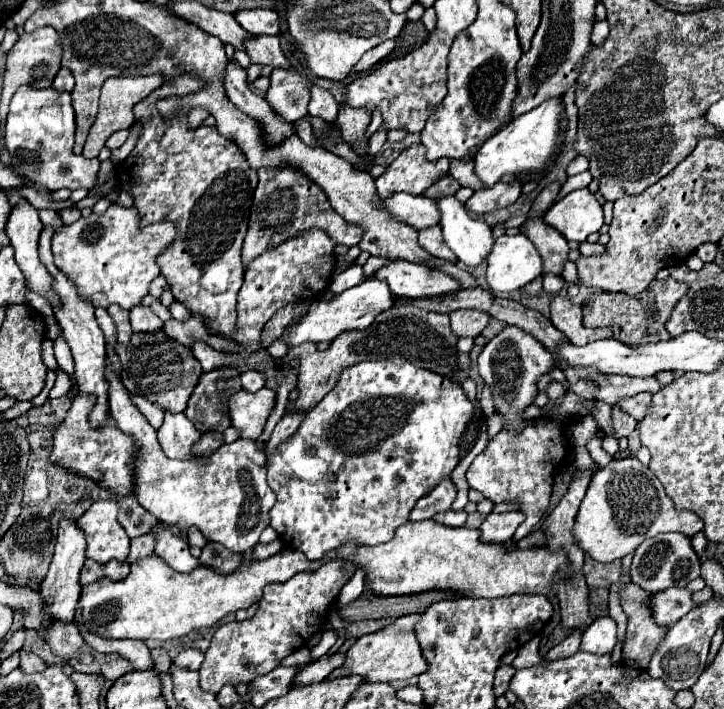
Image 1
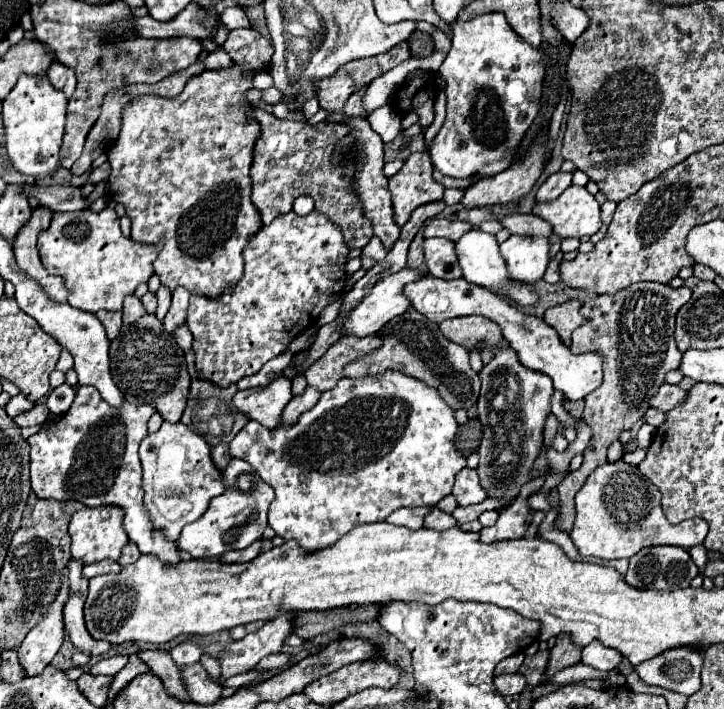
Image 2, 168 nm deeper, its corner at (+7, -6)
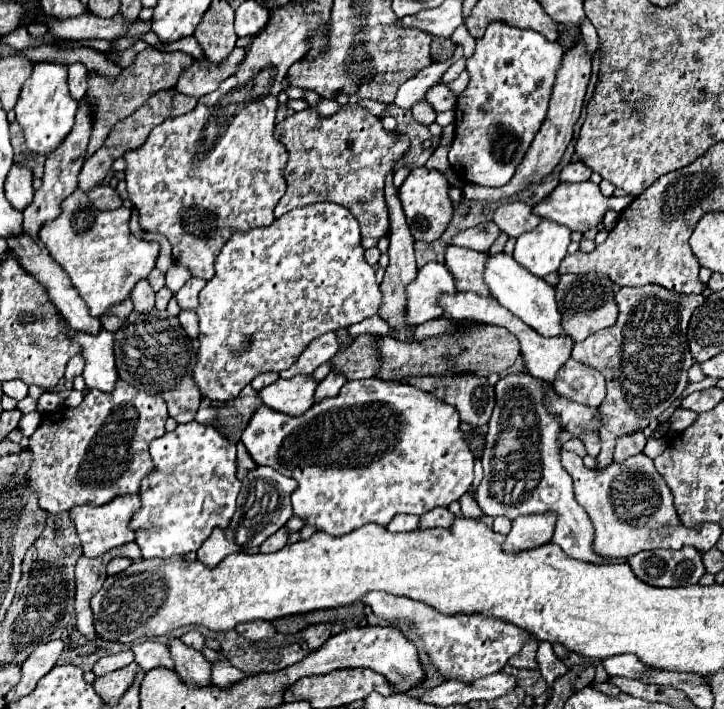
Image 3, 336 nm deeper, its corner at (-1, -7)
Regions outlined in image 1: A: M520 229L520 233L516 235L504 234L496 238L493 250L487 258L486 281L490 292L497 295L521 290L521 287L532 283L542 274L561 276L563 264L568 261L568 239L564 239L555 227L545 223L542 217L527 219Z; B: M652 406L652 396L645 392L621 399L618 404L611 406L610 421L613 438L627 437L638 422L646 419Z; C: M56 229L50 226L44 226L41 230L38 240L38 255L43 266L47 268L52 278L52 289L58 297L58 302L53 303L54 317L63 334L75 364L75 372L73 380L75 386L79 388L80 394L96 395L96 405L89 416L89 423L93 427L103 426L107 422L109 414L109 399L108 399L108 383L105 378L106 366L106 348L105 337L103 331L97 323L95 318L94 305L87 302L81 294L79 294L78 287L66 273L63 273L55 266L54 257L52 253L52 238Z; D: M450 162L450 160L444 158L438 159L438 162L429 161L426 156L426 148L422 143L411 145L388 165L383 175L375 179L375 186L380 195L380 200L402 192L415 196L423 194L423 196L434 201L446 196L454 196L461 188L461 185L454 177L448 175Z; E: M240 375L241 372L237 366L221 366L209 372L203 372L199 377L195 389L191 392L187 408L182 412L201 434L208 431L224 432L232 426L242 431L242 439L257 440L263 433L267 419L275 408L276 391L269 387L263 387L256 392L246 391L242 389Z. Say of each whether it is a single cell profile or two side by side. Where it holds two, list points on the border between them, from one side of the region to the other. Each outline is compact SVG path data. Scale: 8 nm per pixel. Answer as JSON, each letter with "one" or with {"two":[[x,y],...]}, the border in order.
{"A":{"two":[[520,233],[522,232],[538,250],[542,258],[543,273]]},"B":{"two":[[617,405],[628,414],[638,421]]},"C":"one","D":{"two":[[447,175],[440,178],[422,193]]},"E":{"two":[[241,389],[237,390],[228,399],[228,410],[232,425]]}}

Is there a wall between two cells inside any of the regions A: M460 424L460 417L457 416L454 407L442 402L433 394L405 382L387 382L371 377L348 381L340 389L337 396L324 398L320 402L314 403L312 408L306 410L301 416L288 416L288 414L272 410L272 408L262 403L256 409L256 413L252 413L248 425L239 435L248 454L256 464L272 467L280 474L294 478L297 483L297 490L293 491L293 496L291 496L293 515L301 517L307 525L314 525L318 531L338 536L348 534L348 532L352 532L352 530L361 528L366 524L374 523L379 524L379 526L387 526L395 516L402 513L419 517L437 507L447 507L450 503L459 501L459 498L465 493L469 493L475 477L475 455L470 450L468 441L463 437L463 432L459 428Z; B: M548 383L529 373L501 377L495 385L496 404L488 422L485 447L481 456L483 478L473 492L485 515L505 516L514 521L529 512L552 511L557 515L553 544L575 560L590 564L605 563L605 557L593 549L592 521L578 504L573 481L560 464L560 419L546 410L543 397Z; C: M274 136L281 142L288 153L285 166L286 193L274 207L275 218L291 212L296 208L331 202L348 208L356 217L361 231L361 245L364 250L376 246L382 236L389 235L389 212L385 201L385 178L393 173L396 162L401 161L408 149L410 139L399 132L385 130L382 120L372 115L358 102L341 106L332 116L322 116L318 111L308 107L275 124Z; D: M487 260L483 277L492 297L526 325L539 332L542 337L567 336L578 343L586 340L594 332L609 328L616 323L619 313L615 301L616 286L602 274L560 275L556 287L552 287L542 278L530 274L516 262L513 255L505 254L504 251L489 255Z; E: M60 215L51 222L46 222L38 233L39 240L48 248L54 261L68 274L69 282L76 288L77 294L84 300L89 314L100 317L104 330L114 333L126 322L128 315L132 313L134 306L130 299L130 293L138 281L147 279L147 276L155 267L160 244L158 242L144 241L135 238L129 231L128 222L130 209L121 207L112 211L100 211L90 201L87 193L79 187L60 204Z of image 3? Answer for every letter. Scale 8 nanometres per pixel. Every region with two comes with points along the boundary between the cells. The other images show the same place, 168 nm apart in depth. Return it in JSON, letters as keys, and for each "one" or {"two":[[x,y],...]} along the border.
{"A":"one","B":"one","C":"one","D":{"two":[[555,287],[554,298],[561,318],[560,323],[567,335]]},"E":{"two":[[128,297],[112,305],[98,316]]}}

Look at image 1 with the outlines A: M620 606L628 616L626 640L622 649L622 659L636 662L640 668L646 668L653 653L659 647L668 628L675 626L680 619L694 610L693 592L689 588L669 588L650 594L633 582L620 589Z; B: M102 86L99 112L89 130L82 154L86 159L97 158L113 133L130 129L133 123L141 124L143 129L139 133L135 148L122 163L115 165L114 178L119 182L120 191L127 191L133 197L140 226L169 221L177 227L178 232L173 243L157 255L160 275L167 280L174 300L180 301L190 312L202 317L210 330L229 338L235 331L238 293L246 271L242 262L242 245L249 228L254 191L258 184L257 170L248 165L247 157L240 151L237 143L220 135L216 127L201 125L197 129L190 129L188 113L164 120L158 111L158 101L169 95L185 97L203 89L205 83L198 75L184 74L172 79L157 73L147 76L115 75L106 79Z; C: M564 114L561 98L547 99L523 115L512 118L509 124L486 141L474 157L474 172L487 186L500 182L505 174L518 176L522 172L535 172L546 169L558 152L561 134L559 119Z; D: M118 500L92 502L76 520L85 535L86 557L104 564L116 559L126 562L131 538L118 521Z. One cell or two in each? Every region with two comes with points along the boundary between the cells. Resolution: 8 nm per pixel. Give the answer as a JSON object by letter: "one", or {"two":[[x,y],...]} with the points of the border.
{"A":{"two":[[650,594],[647,605],[651,617],[659,625],[667,628]]},"B":{"two":[[167,81],[132,107],[135,122]]},"C":"one","D":"one"}

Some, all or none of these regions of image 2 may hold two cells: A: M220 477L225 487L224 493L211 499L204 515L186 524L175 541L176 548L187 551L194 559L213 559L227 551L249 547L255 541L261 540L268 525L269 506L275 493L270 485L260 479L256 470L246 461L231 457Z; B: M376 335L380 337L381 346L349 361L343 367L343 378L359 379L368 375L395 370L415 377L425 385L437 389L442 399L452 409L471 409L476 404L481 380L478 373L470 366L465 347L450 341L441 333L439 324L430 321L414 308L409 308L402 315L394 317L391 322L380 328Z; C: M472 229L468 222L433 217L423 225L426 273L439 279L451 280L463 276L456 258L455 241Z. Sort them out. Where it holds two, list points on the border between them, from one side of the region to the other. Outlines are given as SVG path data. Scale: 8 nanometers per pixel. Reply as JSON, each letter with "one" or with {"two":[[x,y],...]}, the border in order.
{"A":"one","B":"one","C":{"two":[[425,238],[442,237],[454,242]]}}

